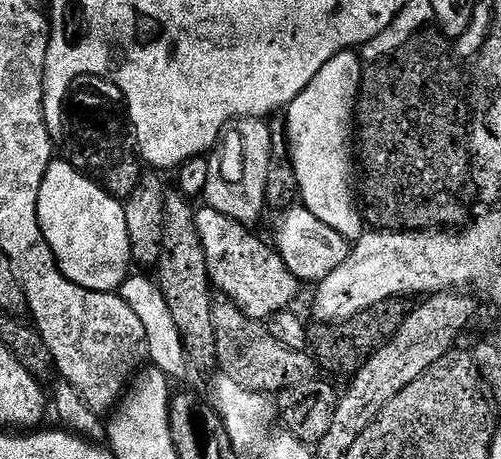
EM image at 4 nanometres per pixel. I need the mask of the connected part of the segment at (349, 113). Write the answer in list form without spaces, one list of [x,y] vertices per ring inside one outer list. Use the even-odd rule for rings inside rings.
[[[356,50],[341,51],[335,57],[331,57],[331,61],[327,61],[327,65],[323,65],[323,69],[319,69],[319,73],[315,73],[315,77],[311,77],[311,85],[307,85],[307,89],[303,89],[303,93],[299,93],[299,97],[295,97],[295,101],[289,104],[287,114],[284,116],[284,134],[288,139],[288,161],[293,166],[293,181],[296,190],[301,190],[300,202],[307,208],[312,215],[319,217],[319,221],[323,221],[323,225],[331,225],[331,229],[335,229],[335,233],[339,233],[346,241],[356,241],[365,234],[367,224],[363,218],[362,212],[359,210],[355,201],[355,155],[351,150],[351,140],[355,135],[355,116],[357,113],[357,94],[361,88],[361,72],[363,70],[363,60]]]

